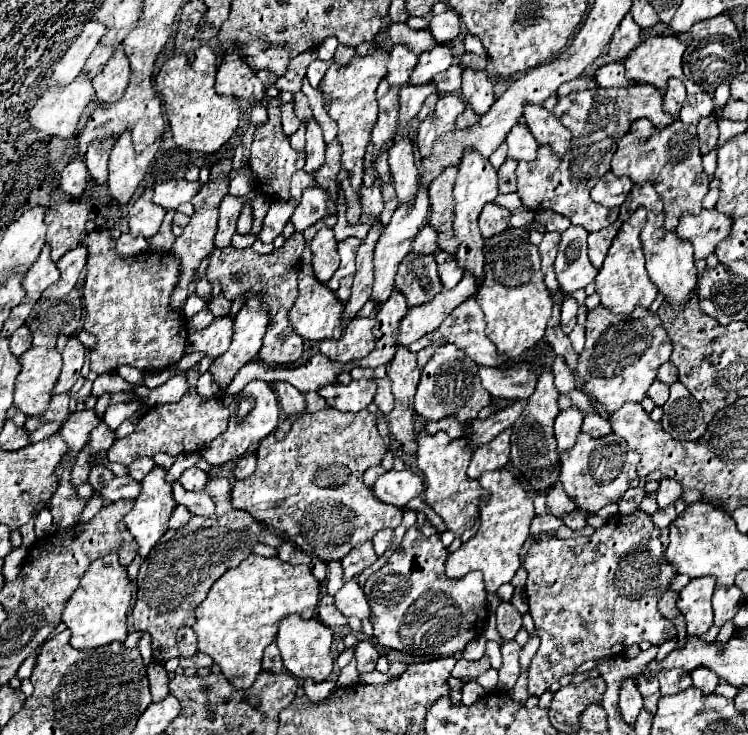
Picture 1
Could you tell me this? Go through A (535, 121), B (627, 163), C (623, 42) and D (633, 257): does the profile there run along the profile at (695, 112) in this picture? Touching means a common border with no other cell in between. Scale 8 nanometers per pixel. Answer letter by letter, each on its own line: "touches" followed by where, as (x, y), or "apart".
A: apart
B: touches (686, 123)
C: apart
D: apart

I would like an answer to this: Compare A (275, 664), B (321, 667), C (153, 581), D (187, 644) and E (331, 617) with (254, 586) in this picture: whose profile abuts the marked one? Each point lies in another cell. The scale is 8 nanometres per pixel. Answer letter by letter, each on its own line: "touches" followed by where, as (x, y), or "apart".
A: touches (263, 652)
B: touches (287, 616)
C: touches (215, 582)
D: touches (196, 637)
E: touches (318, 602)

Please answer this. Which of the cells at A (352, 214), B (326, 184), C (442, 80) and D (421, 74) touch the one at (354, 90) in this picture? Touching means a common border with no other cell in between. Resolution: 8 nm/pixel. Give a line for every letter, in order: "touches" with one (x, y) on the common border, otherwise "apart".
A: touches (352, 187)
B: touches (340, 153)
C: apart
D: apart

